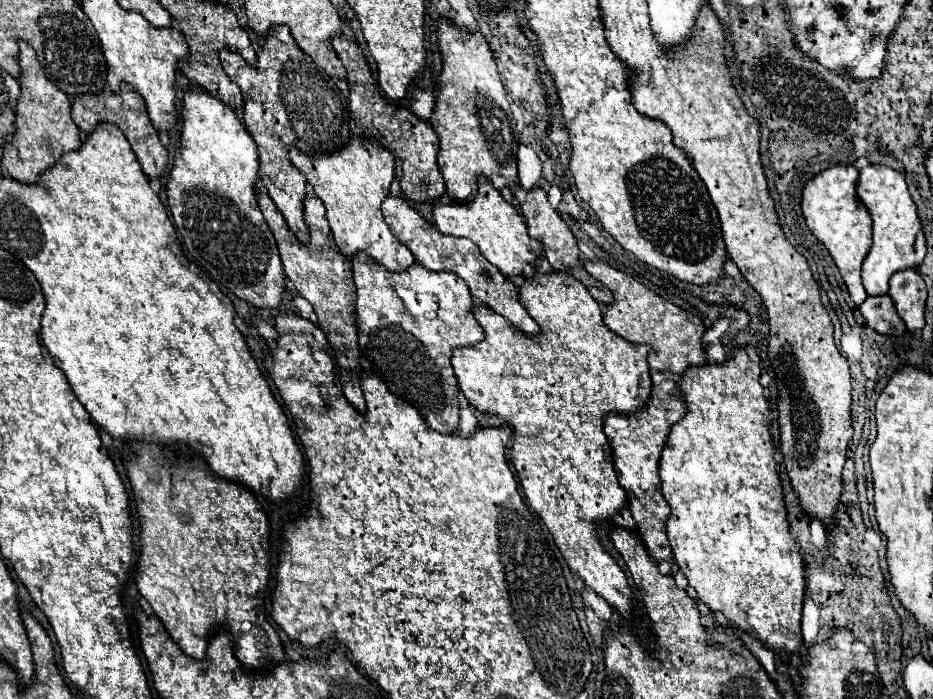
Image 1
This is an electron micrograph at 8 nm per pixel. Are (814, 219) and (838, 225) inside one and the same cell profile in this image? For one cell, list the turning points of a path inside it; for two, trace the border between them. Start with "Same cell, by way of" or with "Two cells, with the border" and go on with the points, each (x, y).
Same cell, by way of (826, 220)

